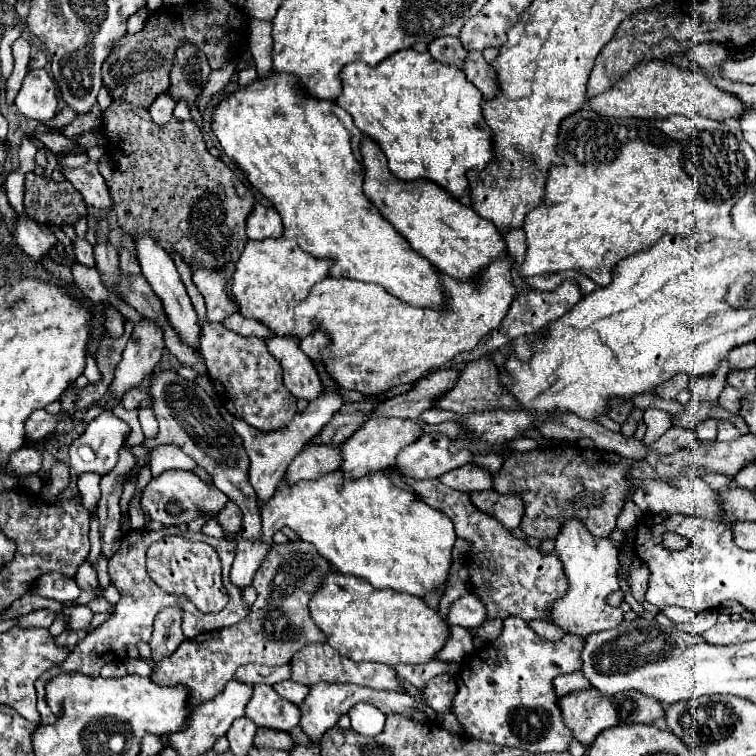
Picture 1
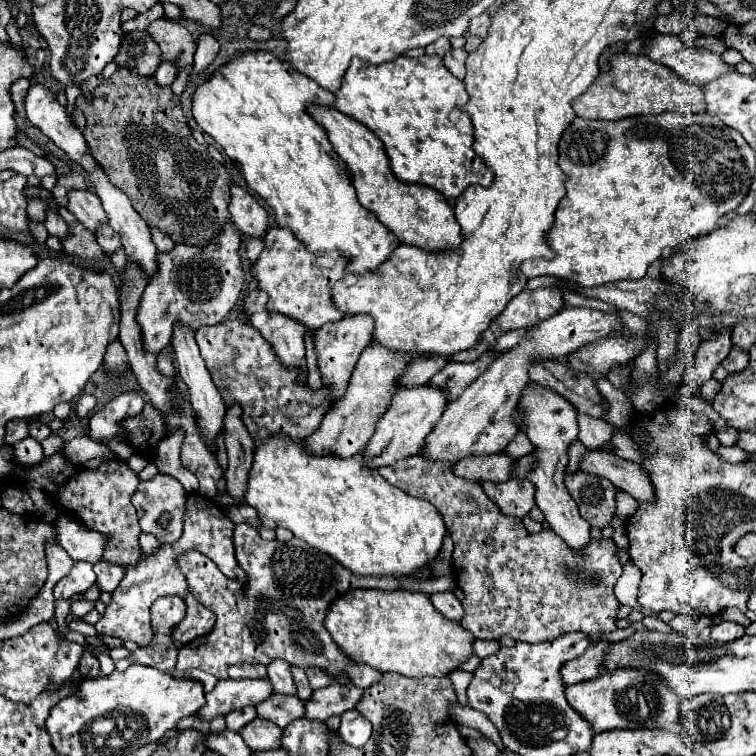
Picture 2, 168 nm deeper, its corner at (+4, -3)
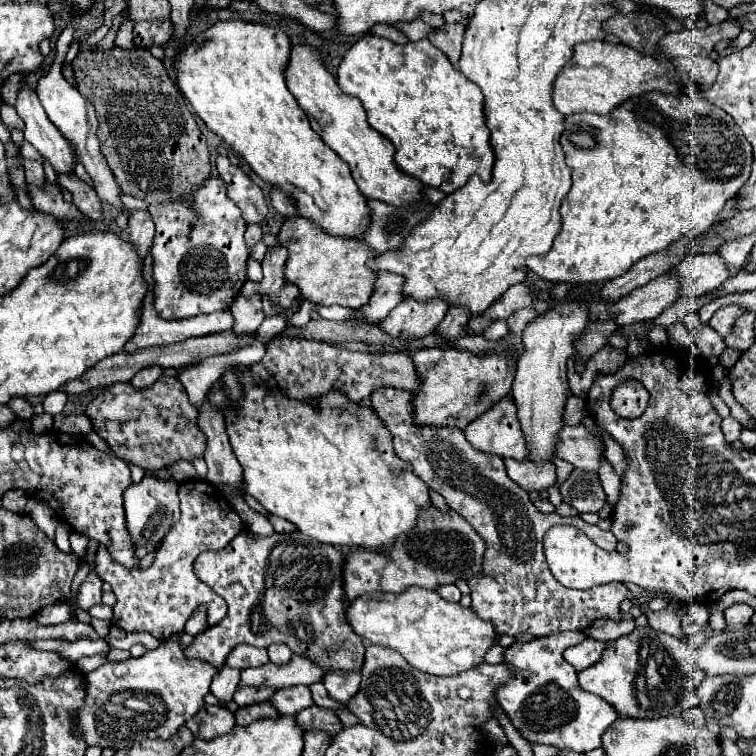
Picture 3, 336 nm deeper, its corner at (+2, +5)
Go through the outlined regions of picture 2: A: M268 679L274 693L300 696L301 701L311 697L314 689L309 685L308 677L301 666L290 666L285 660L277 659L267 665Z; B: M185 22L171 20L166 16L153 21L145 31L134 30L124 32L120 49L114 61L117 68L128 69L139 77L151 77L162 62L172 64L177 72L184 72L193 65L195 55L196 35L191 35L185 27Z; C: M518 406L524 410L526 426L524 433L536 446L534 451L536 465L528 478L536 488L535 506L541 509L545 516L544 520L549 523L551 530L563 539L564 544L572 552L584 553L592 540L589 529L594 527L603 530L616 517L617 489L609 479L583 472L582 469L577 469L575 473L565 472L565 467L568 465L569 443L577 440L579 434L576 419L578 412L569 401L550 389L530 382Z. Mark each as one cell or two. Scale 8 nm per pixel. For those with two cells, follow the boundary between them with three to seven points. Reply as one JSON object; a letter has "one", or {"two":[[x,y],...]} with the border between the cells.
{"A":{"two":[[291,667],[291,675],[298,695]]},"B":{"two":[[146,30],[160,48],[162,61]]},"C":{"two":[[566,472],[563,476],[565,488],[577,505],[578,512],[589,523],[590,527]]}}

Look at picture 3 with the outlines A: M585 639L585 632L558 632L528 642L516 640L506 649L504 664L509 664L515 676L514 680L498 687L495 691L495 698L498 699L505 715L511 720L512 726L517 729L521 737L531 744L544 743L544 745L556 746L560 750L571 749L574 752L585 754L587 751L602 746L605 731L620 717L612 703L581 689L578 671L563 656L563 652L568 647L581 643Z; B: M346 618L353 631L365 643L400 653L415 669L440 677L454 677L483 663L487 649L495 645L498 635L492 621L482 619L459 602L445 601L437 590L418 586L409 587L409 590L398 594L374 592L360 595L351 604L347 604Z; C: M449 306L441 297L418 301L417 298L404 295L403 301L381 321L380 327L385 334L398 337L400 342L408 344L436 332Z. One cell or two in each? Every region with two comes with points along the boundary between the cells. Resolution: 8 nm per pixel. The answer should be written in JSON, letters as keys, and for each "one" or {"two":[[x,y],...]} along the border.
{"A":"one","B":"one","C":"one"}

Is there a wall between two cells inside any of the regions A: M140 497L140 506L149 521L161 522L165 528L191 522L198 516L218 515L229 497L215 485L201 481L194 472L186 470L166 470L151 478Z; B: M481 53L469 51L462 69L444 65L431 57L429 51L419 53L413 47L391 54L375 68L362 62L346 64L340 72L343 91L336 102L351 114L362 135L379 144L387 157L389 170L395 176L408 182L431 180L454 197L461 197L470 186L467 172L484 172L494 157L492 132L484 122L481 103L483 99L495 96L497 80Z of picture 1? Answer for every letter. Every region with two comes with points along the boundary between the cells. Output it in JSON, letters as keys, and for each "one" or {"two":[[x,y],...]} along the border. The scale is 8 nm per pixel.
{"A":"one","B":{"two":[[462,69],[462,73],[480,91],[484,98]]}}

